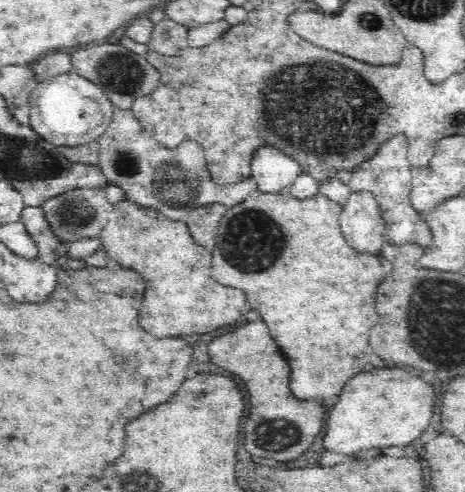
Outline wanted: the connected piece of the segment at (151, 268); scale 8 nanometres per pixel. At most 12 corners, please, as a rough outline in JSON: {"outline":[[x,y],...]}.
{"outline":[[125,199],[99,240],[143,272],[155,336],[233,324],[243,290],[211,280],[185,220]]}

